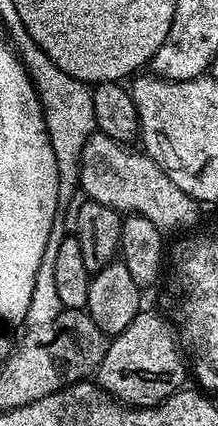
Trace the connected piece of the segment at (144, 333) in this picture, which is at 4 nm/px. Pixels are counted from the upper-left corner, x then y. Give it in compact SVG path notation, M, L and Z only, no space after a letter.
M139 311L130 325L107 343L104 358L96 369L96 380L102 391L126 406L149 406L164 400L185 385L182 383L186 374L188 378L188 364L178 353L180 340L171 321L146 311Z

